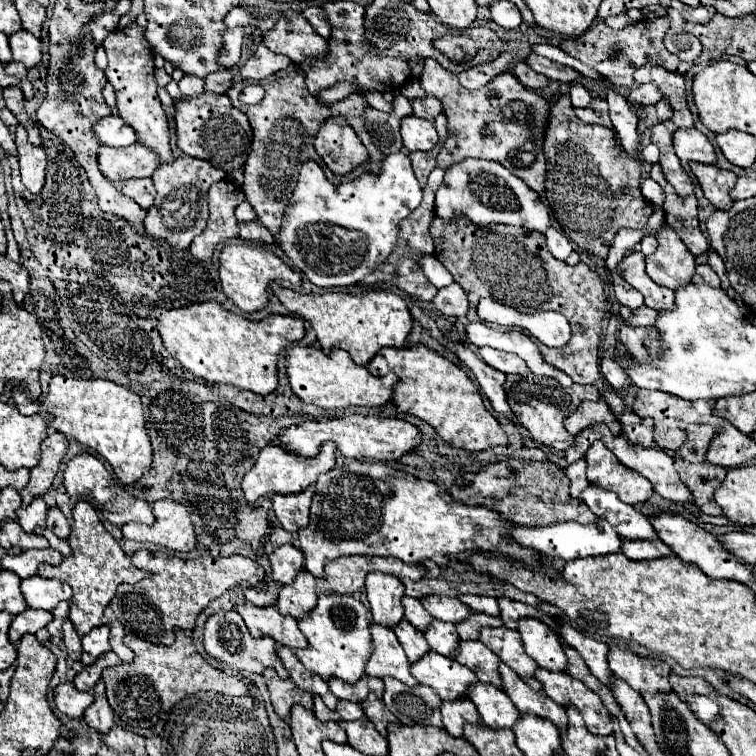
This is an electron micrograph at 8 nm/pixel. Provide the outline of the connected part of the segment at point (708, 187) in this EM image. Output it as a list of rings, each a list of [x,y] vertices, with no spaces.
[[[690,163],[690,173],[698,179],[704,197],[718,209],[730,209],[732,201],[728,191],[736,183],[736,175],[732,171],[724,171],[716,165],[702,165],[702,163]]]

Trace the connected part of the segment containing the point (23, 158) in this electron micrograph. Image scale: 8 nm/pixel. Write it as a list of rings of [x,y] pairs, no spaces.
[[[22,125],[16,127],[16,147],[18,147],[18,163],[22,183],[30,193],[40,193],[44,187],[44,171],[46,171],[46,151],[44,147],[34,147],[26,141],[26,129]]]

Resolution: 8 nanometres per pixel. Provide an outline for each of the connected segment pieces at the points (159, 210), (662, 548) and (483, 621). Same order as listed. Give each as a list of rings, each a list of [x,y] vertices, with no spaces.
[[[182,155],[174,159],[174,163],[170,165],[160,165],[152,175],[152,181],[158,193],[156,193],[154,205],[148,209],[148,215],[144,219],[146,231],[154,237],[162,237],[164,241],[168,241],[170,245],[178,249],[188,249],[192,239],[200,235],[206,227],[208,189],[212,183],[222,181],[222,179],[226,179],[226,173],[222,169],[190,155]]]
[[[622,539],[622,553],[632,561],[646,561],[646,559],[656,559],[656,557],[666,557],[672,551],[660,539],[654,539],[654,541],[626,541],[626,539]]]
[[[472,613],[470,617],[466,617],[466,621],[460,621],[456,625],[460,639],[478,639],[480,637],[480,629],[484,625],[500,623],[500,621],[492,621],[492,619],[500,619],[500,617],[490,617],[490,615],[484,615],[484,613]]]

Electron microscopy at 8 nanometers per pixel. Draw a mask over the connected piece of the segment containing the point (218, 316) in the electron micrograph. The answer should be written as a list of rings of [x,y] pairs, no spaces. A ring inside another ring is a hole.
[[[204,301],[164,311],[158,321],[158,331],[168,353],[196,377],[268,395],[278,387],[278,355],[304,337],[304,323],[300,317],[290,315],[270,315],[252,321],[224,309],[216,301]]]

